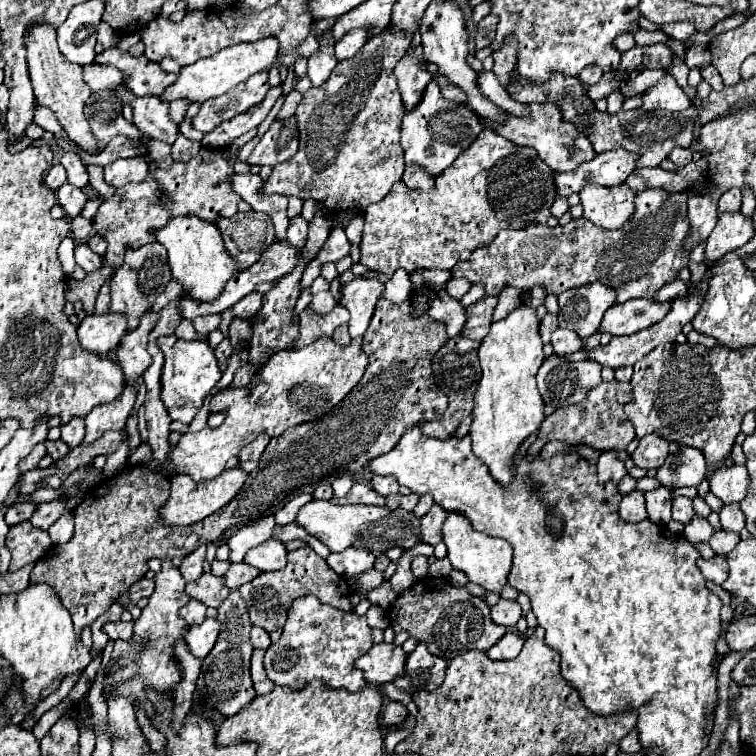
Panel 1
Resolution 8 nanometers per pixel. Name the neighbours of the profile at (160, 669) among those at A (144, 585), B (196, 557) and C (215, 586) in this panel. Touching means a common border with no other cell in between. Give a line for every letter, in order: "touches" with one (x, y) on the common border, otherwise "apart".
A: touches (154, 587)
B: touches (182, 574)
C: touches (186, 592)

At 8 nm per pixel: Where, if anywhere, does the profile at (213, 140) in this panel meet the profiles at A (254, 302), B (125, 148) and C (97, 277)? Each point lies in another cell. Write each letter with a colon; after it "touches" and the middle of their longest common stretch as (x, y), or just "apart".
A: apart
B: apart
C: apart

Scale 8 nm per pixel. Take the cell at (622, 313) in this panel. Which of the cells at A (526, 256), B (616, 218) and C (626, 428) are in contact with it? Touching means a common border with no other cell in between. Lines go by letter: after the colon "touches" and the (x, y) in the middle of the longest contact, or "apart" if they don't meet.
A: touches (634, 298)
B: apart
C: apart

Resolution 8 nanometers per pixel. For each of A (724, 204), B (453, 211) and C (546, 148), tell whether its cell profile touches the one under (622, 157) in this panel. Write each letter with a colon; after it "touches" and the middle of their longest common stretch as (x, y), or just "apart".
A: apart
B: touches (554, 185)
C: touches (576, 166)

